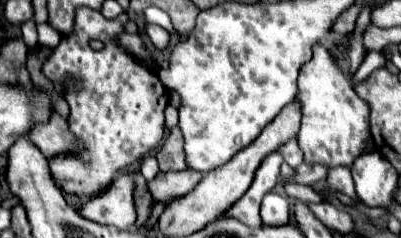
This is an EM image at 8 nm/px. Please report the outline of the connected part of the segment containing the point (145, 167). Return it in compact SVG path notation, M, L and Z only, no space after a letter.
M149 156L143 164L141 164L141 174L145 176L147 181L153 180L159 172L159 166L157 160L153 156Z

